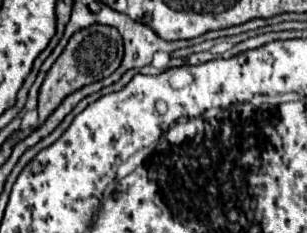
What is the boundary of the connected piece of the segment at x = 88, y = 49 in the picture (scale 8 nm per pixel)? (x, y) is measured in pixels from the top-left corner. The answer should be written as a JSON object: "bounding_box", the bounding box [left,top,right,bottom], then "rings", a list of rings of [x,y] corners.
{"bounding_box":[39,24,123,116],"rings":[[[93,24],[89,28],[75,32],[69,44],[65,46],[63,54],[57,58],[57,62],[45,76],[45,82],[39,90],[39,116],[49,116],[75,90],[111,76],[119,68],[121,58],[123,58],[123,40],[115,28]]]}

